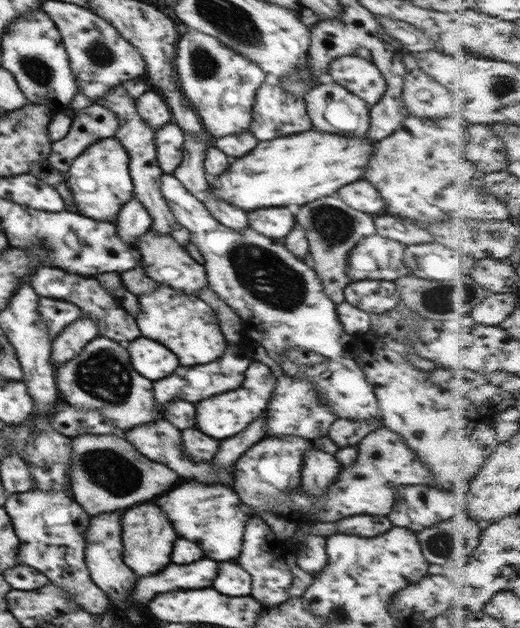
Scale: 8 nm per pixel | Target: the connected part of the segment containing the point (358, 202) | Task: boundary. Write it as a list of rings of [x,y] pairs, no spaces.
[[[355,181],[355,183],[343,185],[337,191],[337,195],[343,203],[363,213],[379,213],[385,209],[385,203],[381,201],[377,189],[367,181]]]

